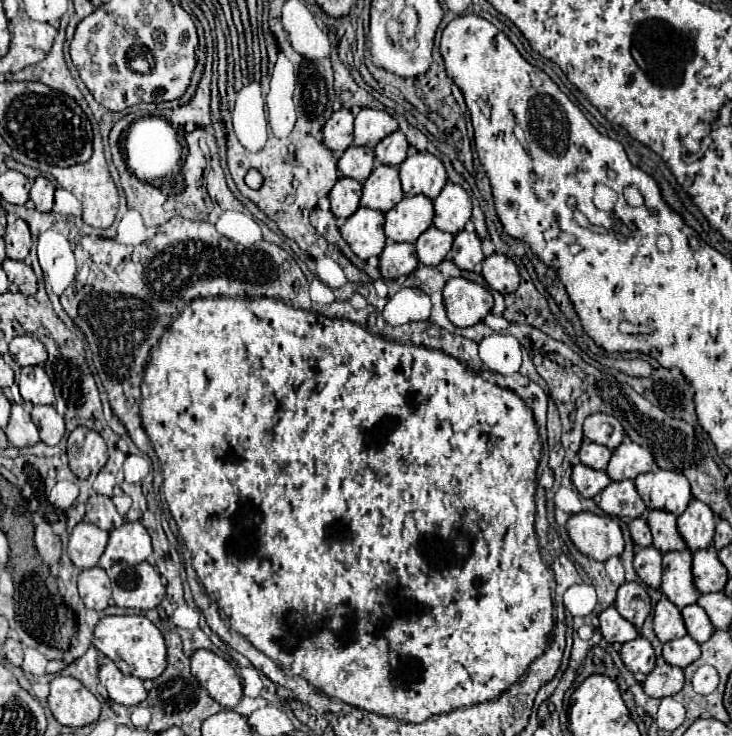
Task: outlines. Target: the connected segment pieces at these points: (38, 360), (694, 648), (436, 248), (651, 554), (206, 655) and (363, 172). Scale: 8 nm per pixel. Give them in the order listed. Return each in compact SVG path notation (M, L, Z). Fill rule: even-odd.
M19 335L9 343L9 353L11 357L21 365L41 365L47 361L47 351L41 341L37 341L31 335Z
M685 635L681 639L673 639L673 641L667 641L663 645L663 657L669 665L675 665L675 667L687 667L689 663L693 663L697 657L701 655L701 647L699 643Z
M429 227L415 243L417 257L423 265L437 265L441 263L447 253L451 251L453 245L453 235L439 231L437 227Z
M649 545L649 547L639 547L635 551L635 561L633 561L635 571L641 577L641 581L655 589L661 587L661 573L663 573L661 557L663 557L661 551L657 551L653 545Z
M195 651L191 657L191 673L221 707L233 709L243 697L239 675L223 657L215 655L213 651Z
M351 145L343 157L339 159L337 167L339 171L345 175L345 177L351 177L355 181L365 181L371 171L373 171L373 165L375 165L375 153L373 149L369 147L357 147L357 145Z

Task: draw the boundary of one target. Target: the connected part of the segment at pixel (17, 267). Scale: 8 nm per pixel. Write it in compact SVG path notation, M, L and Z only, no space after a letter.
M5 259L1 267L7 273L9 281L15 283L17 289L23 295L35 295L37 293L37 277L35 277L35 273L33 273L33 269L29 265L25 265L23 261Z

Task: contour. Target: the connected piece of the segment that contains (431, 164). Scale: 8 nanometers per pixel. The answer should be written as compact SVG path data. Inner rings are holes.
M413 153L399 165L401 185L405 195L425 195L435 199L447 183L447 173L441 163L431 153Z

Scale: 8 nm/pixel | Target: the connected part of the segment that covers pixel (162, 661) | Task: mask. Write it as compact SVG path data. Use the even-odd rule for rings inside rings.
M113 615L103 617L95 625L93 645L107 655L111 661L119 661L117 667L124 675L133 675L139 679L155 679L167 667L167 649L161 631L143 615Z

